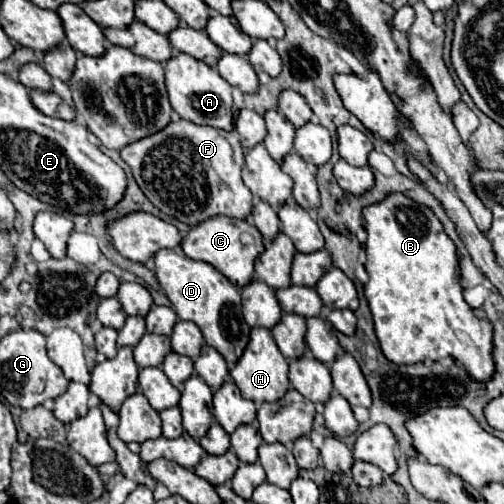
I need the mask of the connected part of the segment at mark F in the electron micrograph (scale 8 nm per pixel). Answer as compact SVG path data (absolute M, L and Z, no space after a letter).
M171 121L165 129L125 145L121 159L131 167L133 177L145 197L163 213L187 225L197 225L213 215L247 219L253 195L241 179L243 149L235 131L209 125Z

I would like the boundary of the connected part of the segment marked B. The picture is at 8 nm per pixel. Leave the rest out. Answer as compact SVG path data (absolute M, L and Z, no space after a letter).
M389 193L383 201L373 203L363 209L363 221L367 231L365 249L365 271L369 281L365 283L365 297L373 315L375 335L383 355L393 363L419 363L423 359L443 359L455 357L465 365L469 375L477 381L491 379L495 365L491 357L493 349L493 327L487 319L475 315L475 311L465 303L463 289L459 283L459 265L455 255L455 245L443 231L441 221L429 211L429 207L415 203L403 193Z

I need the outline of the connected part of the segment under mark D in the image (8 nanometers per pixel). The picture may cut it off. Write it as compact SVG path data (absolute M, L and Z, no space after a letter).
M159 249L153 255L153 263L155 277L165 289L165 295L169 297L177 317L183 321L193 321L201 329L205 341L215 347L229 365L235 363L241 357L251 331L241 313L241 293L237 291L237 287L229 279L225 279L225 275L221 275L213 265L193 261L177 249Z

